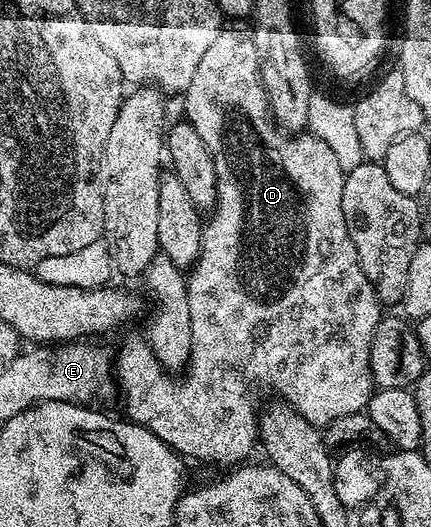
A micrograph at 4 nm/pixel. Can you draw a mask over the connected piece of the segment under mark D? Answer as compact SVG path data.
M230 26L224 27L213 38L209 50L205 50L205 58L197 62L197 71L189 82L185 93L187 99L186 123L191 124L201 134L201 142L213 154L217 170L217 196L215 206L210 213L211 221L202 225L203 248L199 251L199 260L190 269L187 281L187 301L191 311L191 362L186 369L187 380L174 380L168 374L162 362L153 354L150 343L143 340L127 340L117 356L117 380L123 383L123 396L127 399L126 419L133 424L147 428L157 438L164 440L170 448L174 448L182 457L193 456L199 460L217 460L219 462L235 462L247 455L260 435L257 408L247 393L247 380L237 365L242 360L267 360L267 376L275 383L275 388L283 392L282 399L297 409L310 424L326 426L342 416L352 416L354 412L363 412L373 395L373 379L371 377L371 343L381 319L381 301L376 296L373 286L365 278L359 265L357 250L349 238L349 230L345 226L345 214L341 210L341 190L343 189L343 168L333 155L333 150L325 146L319 138L310 134L295 134L288 138L271 119L271 108L267 105L267 95L263 83L259 80L259 59L250 35L246 31L238 32Z

